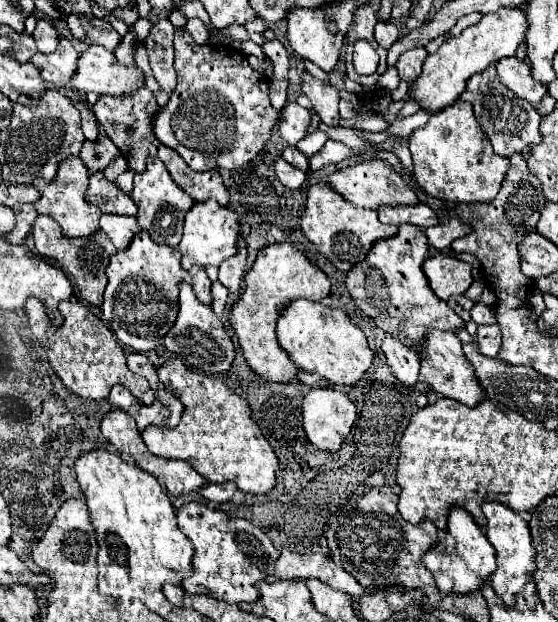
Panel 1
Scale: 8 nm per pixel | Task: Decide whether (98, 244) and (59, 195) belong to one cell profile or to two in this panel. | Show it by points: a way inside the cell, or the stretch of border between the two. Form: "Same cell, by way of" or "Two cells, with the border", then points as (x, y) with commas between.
Two cells, with the border (69, 239), (89, 239), (90, 236), (93, 236), (100, 229)

